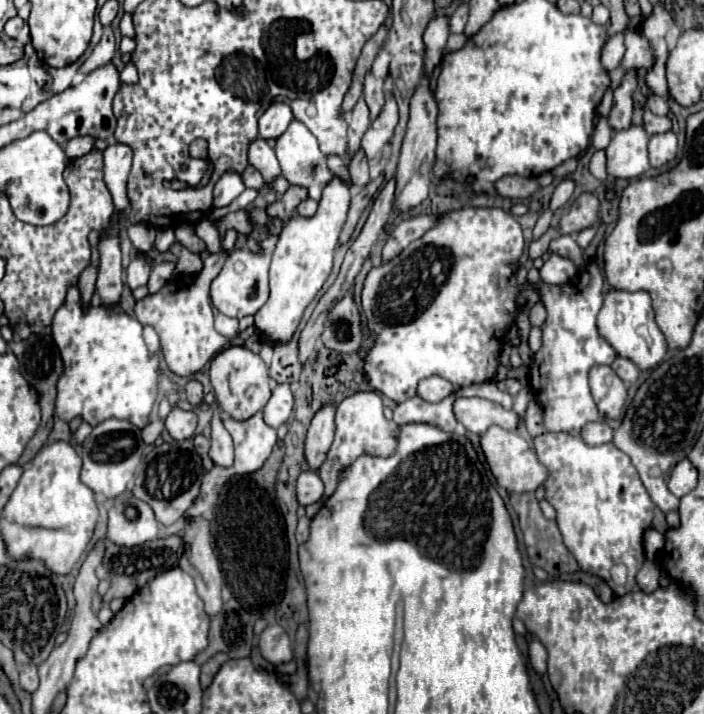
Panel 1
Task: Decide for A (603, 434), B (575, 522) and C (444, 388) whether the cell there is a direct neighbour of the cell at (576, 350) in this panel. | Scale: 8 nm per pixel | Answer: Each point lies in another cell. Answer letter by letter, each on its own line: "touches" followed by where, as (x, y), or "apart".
A: touches (588, 423)
B: touches (563, 431)
C: apart

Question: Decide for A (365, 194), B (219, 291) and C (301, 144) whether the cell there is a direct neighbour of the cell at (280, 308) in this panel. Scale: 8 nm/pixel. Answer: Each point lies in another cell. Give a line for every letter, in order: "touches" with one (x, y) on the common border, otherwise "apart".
A: touches (347, 211)
B: touches (268, 277)
C: touches (324, 187)

